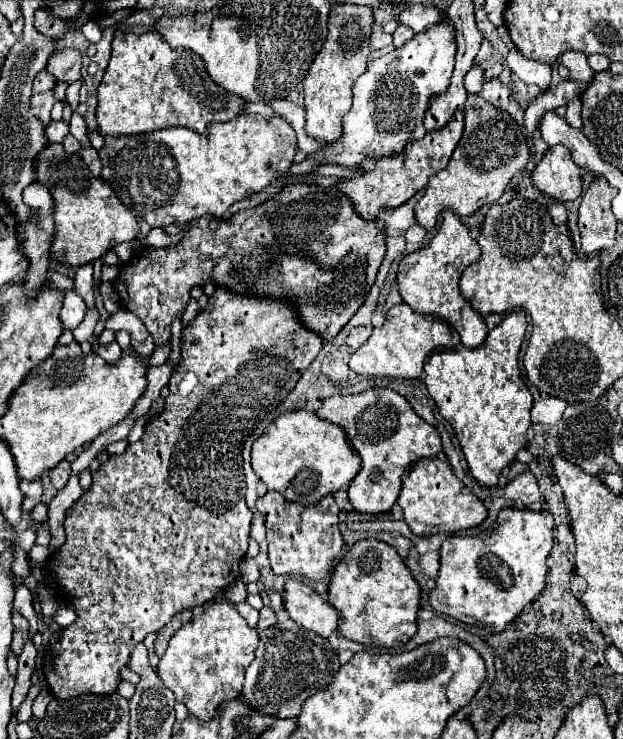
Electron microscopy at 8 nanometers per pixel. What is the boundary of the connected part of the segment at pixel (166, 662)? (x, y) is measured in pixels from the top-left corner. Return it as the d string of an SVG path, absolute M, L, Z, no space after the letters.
M214 601L204 607L204 613L200 617L194 617L190 623L186 623L172 635L168 649L166 649L164 657L160 659L158 675L164 683L164 687L168 687L176 695L176 701L184 703L188 707L188 711L192 715L196 715L198 719L210 721L218 715L218 709L224 703L228 703L240 695L240 687L244 683L244 671L254 659L256 647L258 647L258 633L256 633L256 629L248 627L248 623L236 611L234 603Z

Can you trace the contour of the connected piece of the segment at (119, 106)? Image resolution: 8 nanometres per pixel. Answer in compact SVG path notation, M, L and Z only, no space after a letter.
M116 31L112 41L112 59L108 63L108 69L104 73L104 79L98 87L98 107L96 107L96 119L98 129L104 135L138 135L148 133L154 129L166 129L166 127L188 127L196 133L206 133L206 125L212 121L230 121L244 113L246 101L240 95L228 93L226 89L218 87L208 71L204 61L198 53L190 49L172 49L156 31L148 31L142 35L136 33L122 33Z

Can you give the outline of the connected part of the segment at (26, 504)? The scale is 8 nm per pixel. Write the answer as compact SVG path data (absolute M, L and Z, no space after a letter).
M22 479L22 481L20 481L20 489L22 489L22 493L24 493L22 511L30 513L32 507L34 507L36 503L40 503L40 497L42 497L42 481L40 481L40 479L32 479L32 481Z

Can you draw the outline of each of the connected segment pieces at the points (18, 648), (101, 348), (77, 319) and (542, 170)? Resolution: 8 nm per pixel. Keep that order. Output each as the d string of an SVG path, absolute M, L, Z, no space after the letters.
M12 613L12 621L14 621L14 641L12 641L12 653L18 657L24 649L24 645L28 643L28 631L30 625L28 621L20 615L20 613Z
M114 341L114 343L108 343L108 345L98 345L96 355L100 355L100 357L102 357L104 361L108 361L108 363L116 363L116 361L120 359L120 355L122 355L122 349L120 349L120 345Z
M76 291L66 293L64 305L62 305L62 311L60 311L62 327L64 329L76 329L82 323L82 319L84 319L84 311L86 311L84 299Z
M554 145L546 151L532 173L532 181L542 193L560 203L574 201L582 193L580 167L572 161L572 155L564 145Z

